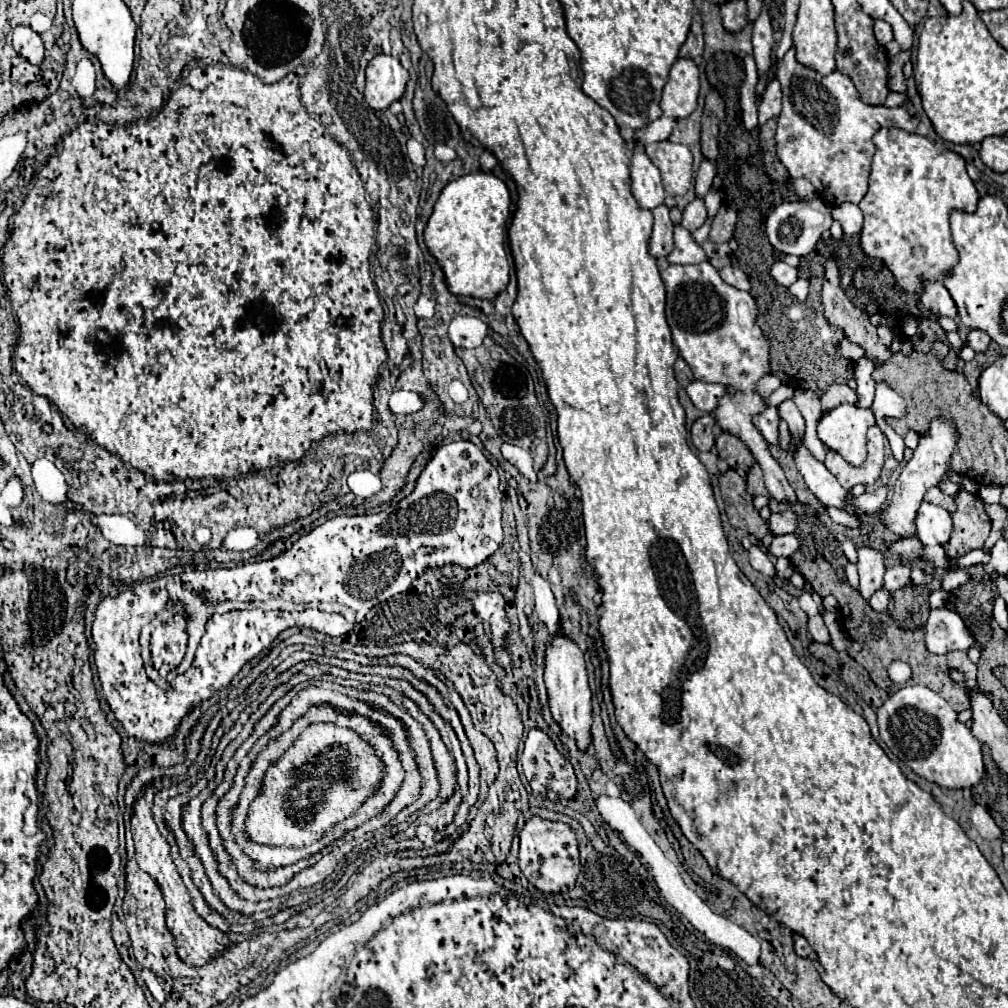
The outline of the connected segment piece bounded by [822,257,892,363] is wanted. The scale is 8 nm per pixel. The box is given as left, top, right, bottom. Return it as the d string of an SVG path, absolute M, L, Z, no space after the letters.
M830 257L830 259L824 263L824 269L826 269L826 277L824 277L824 289L822 289L822 305L824 305L824 315L828 317L828 321L830 321L832 325L844 329L844 335L848 337L848 341L862 345L862 347L866 349L866 357L868 357L870 361L876 361L876 359L882 361L882 363L888 361L892 353L890 353L884 345L880 345L878 333L876 333L876 325L870 323L870 315L864 313L862 309L858 309L858 307L846 297L846 293L844 293L844 289L842 289L842 285L840 285L840 269L842 269L842 263L840 263L838 259Z

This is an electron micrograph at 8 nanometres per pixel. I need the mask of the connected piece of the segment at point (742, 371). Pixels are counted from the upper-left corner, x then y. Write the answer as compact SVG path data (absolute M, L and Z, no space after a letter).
M710 263L684 267L668 265L660 275L666 285L666 319L672 331L672 343L678 347L680 357L688 363L698 381L728 387L726 395L714 409L718 427L738 437L752 451L764 471L766 487L772 499L796 501L782 467L772 457L764 435L754 423L754 417L768 407L764 397L756 391L756 383L764 375L772 373L772 365L770 341L756 325L756 303L752 295L724 283L720 273Z

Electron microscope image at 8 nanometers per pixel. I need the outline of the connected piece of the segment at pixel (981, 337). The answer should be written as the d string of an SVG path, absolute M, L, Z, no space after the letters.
M972 329L972 331L968 333L966 343L968 343L976 353L980 353L980 351L986 351L986 349L988 349L990 337L988 337L988 333L984 333L984 331L980 331L980 329Z

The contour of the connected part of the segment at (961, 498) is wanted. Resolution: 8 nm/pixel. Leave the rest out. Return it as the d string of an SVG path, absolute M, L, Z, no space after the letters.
M960 489L954 501L958 509L952 513L954 531L946 549L948 557L958 557L968 551L980 549L992 529L992 521L984 509L984 501L978 495Z

